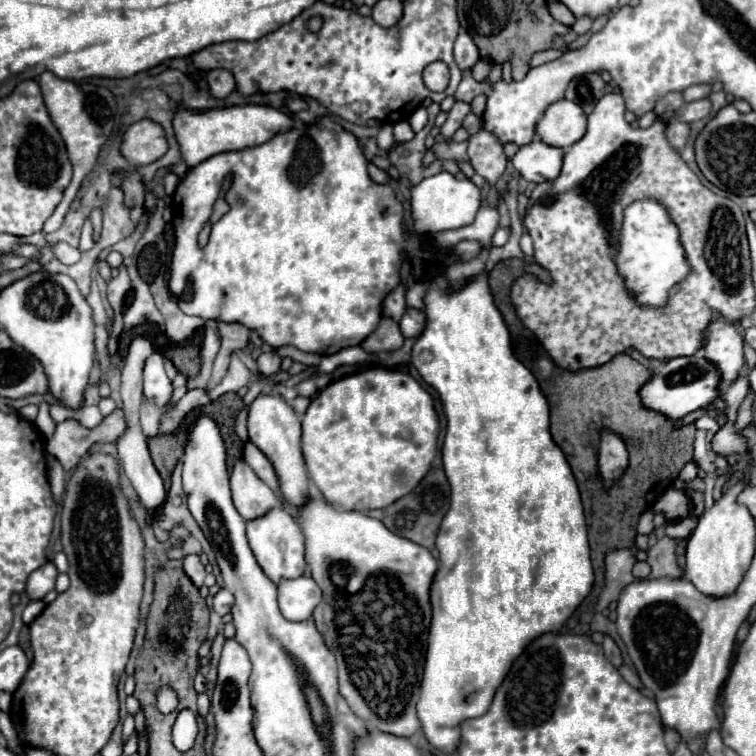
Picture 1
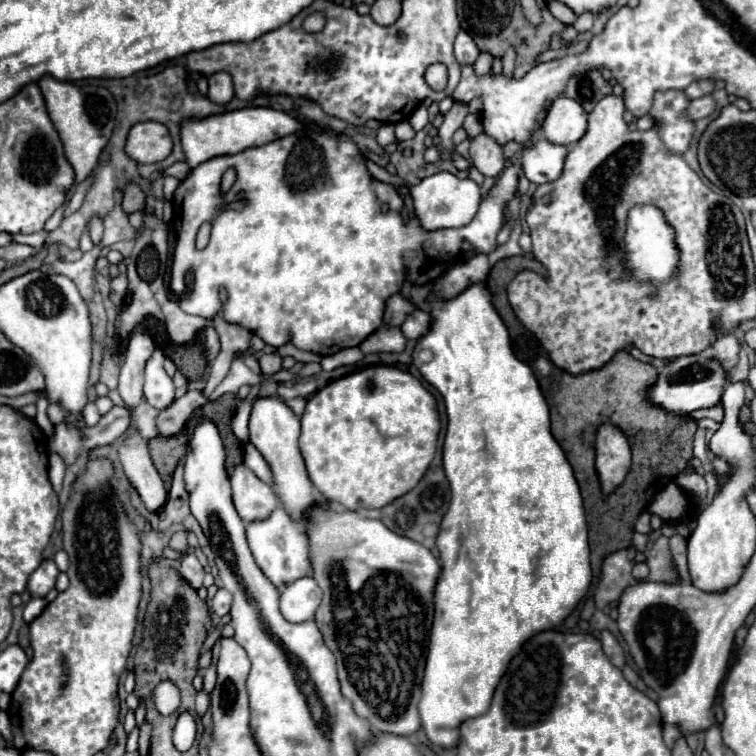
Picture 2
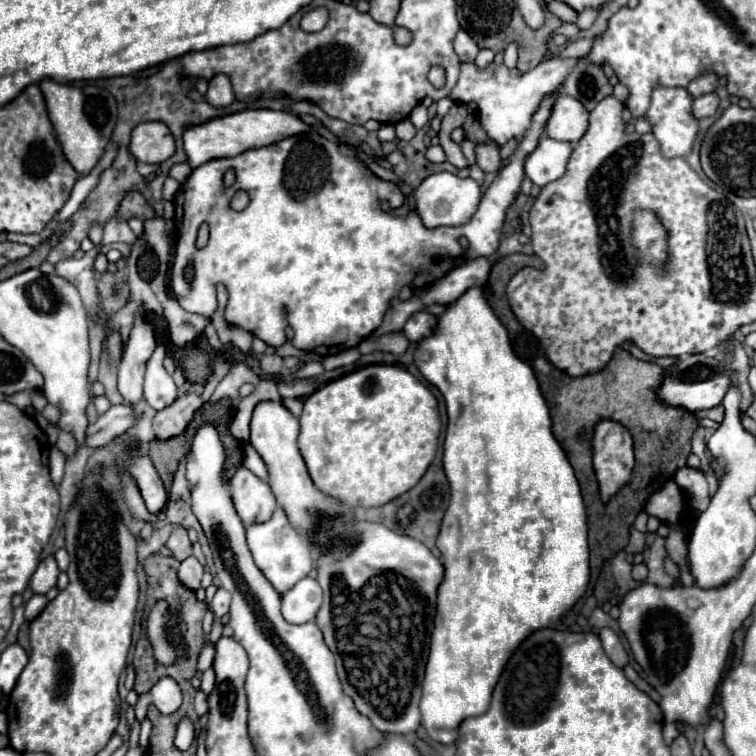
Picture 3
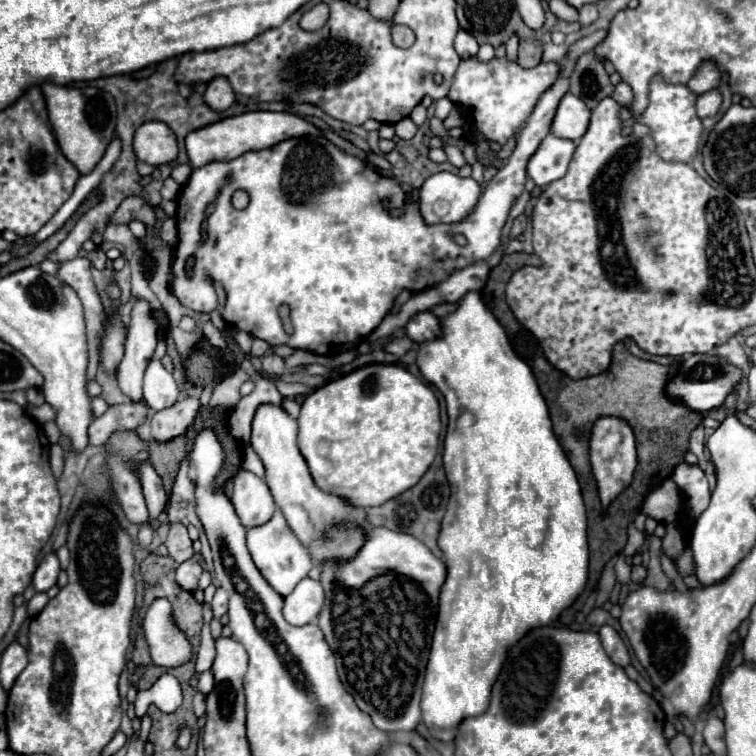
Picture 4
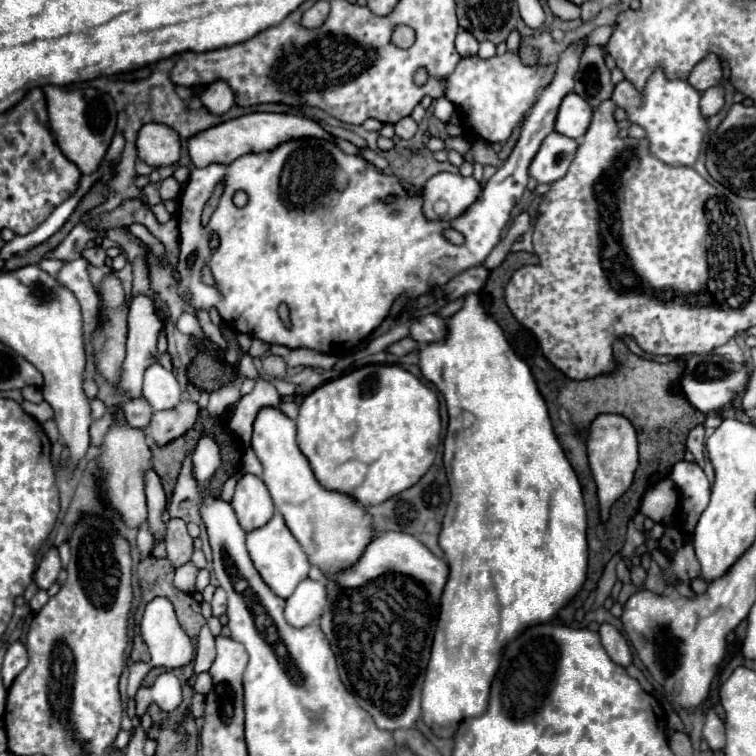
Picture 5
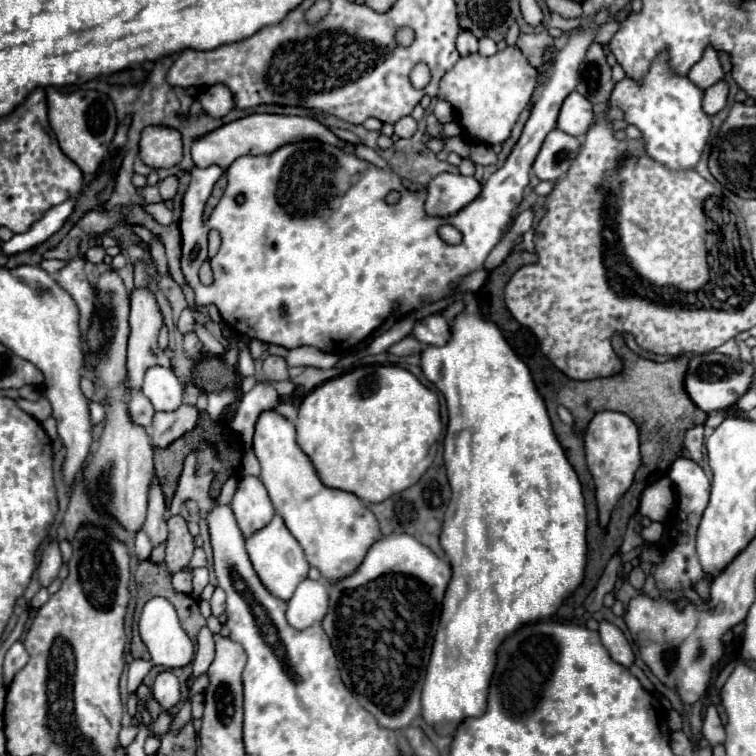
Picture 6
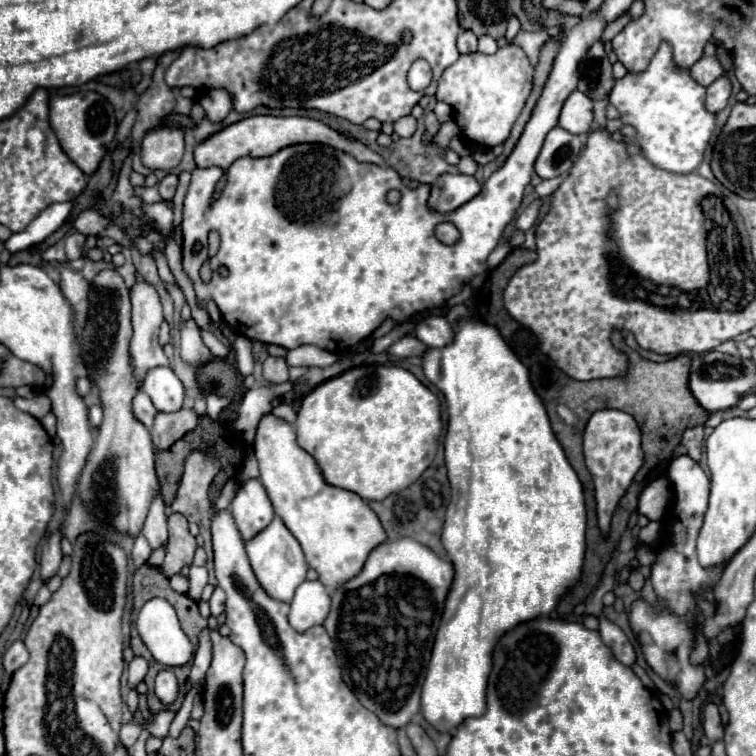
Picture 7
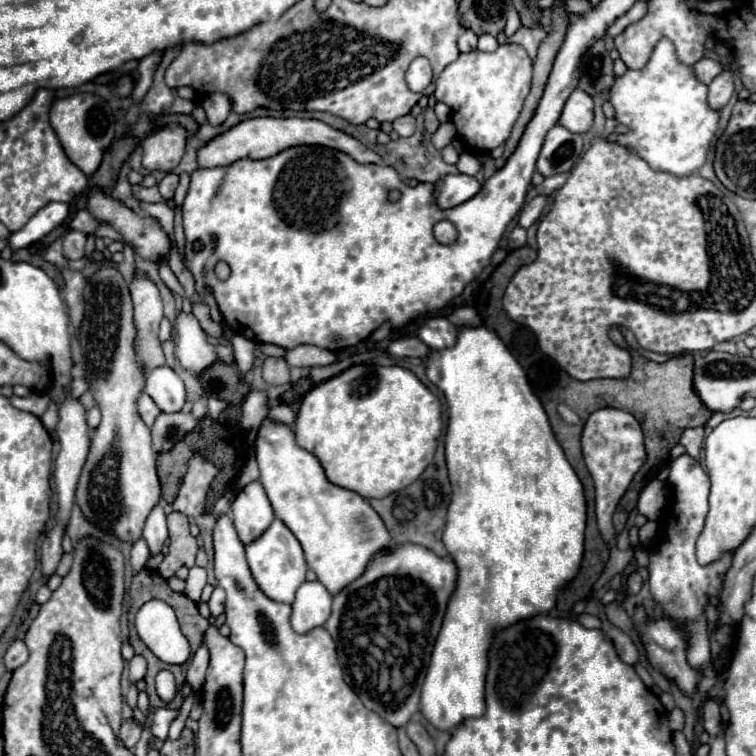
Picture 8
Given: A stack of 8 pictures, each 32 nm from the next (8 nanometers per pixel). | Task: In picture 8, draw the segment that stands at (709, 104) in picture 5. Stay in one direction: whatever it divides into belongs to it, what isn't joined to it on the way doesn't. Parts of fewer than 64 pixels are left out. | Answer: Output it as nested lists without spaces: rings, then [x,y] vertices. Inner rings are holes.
[[[724,68],[710,84],[708,84],[708,102],[712,108],[720,110],[726,106],[730,96],[734,94],[734,72]]]

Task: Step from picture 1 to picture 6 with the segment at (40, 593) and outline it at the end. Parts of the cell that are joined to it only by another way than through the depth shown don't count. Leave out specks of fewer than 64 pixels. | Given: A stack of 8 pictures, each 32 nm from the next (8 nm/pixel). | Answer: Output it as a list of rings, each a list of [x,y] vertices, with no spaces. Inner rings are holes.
[[[50,540],[50,544],[44,546],[42,558],[40,558],[40,568],[38,568],[38,578],[42,586],[48,586],[56,576],[62,566],[62,554],[58,548],[58,540]]]

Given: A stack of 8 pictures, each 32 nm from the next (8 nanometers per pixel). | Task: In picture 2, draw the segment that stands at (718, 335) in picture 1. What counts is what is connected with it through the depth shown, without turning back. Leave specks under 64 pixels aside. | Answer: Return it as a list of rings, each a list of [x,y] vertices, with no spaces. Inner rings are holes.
[[[726,332],[726,334],[720,334],[718,340],[714,342],[712,350],[716,352],[716,358],[722,362],[724,370],[730,372],[736,362],[738,362],[738,350],[740,350],[740,342],[738,338],[734,336],[734,332]]]

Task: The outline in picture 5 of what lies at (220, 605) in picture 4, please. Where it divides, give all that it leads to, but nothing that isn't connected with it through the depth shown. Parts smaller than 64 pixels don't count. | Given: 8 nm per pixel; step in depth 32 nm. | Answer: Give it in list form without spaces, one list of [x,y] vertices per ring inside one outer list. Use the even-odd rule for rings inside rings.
[[[216,588],[214,598],[212,598],[212,614],[214,616],[222,616],[226,612],[226,592],[222,588]]]

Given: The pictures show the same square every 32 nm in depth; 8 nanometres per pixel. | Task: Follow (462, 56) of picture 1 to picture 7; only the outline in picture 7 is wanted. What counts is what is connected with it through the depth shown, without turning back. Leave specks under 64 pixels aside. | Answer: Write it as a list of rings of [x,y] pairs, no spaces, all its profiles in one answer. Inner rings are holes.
[[[464,30],[458,36],[458,50],[460,50],[460,54],[468,54],[468,52],[476,52],[478,50],[478,38],[474,36],[474,32]]]

